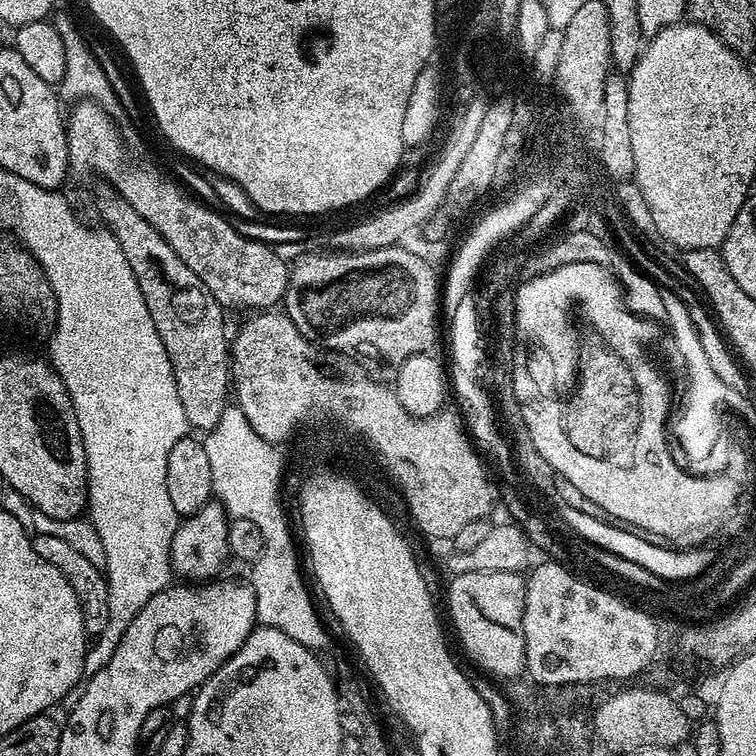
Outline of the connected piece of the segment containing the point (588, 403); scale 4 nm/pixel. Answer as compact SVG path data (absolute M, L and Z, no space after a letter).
M571 264L570 266L562 266L561 268L555 268L552 272L542 272L540 276L534 277L532 280L527 280L524 283L520 284L519 287L515 289L516 291L516 338L515 338L515 352L513 354L513 374L512 374L512 393L511 399L516 399L516 404L520 407L520 416L524 419L524 428L528 431L528 436L532 439L531 447L536 450L538 454L542 456L550 464L556 473L557 477L563 482L569 483L573 486L576 486L578 490L582 492L586 498L597 503L598 506L602 506L603 510L606 510L607 513L612 514L615 519L620 519L622 522L630 523L633 526L633 529L639 530L641 533L651 535L653 532L661 532L662 535L671 536L674 540L679 541L695 541L700 540L701 532L703 531L703 527L706 521L709 521L718 514L718 510L716 508L702 508L702 506L706 506L706 500L702 498L702 496L698 496L698 494L702 494L702 490L706 490L706 474L696 474L696 476L691 476L688 472L683 472L682 469L676 465L676 460L672 457L672 452L668 449L668 440L664 437L664 430L666 434L666 425L670 420L670 412L668 414L668 407L673 407L674 400L672 402L671 398L668 397L668 384L664 381L664 376L659 372L658 369L652 365L652 360L650 357L644 353L644 344L648 344L652 339L656 336L656 328L657 325L653 323L653 321L643 317L636 315L627 307L625 301L622 299L622 289L614 279L611 272L608 271L607 268L603 268L600 264Z

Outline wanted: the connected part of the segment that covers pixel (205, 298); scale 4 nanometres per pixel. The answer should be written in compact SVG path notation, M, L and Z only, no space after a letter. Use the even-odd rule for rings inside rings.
M100 187L104 188L96 192L96 208L104 219L103 227L111 232L118 246L122 246L122 254L126 254L126 262L130 262L130 270L134 270L138 290L142 290L146 310L150 310L150 318L154 318L154 330L158 330L158 338L162 338L162 346L166 346L166 354L172 363L174 382L178 386L178 398L182 398L182 410L186 410L189 429L207 434L218 426L224 409L230 404L230 340L229 337L224 337L225 309L221 308L214 294L206 290L202 278L198 278L198 274L190 270L186 260L178 258L170 242L166 242L166 238L162 238L162 234L158 234L158 230L150 226L150 222L146 222L123 200L115 188Z

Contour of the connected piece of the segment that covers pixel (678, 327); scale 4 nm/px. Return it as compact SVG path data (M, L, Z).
M670 290L663 291L663 302L666 309L665 325L669 328L670 334L674 340L674 346L684 362L686 368L686 388L682 396L682 400L678 402L678 408L680 404L680 410L676 416L673 417L670 430L672 430L687 458L692 462L704 462L710 454L715 453L716 444L718 439L721 438L724 427L722 427L722 418L724 412L730 410L732 412L738 412L741 415L741 419L748 419L753 415L753 411L750 407L750 402L747 395L744 392L740 392L732 385L728 384L726 378L719 372L716 372L700 343L699 332L690 318L688 305L681 299L679 293Z

